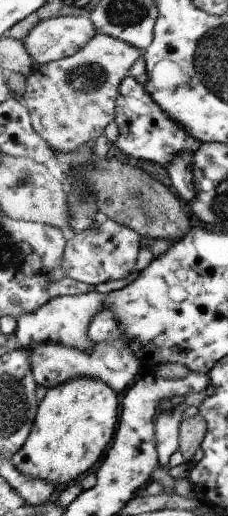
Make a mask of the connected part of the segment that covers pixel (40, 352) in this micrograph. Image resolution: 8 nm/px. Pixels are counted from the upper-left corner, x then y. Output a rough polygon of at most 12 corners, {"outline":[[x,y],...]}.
{"outline":[[112,311],[92,317],[84,350],[35,346],[31,367],[49,389],[75,378],[108,384],[118,396],[144,365]]}

